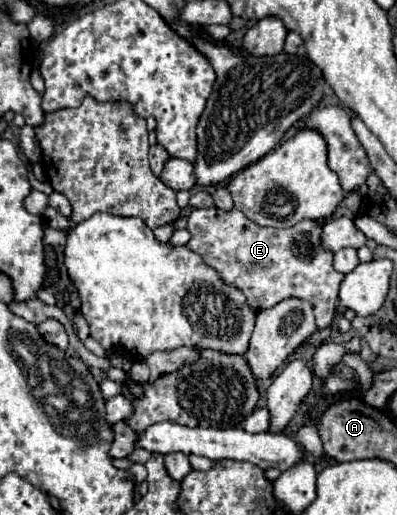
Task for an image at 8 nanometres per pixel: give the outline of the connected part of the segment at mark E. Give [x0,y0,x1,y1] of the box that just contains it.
[187,206,345,328]

